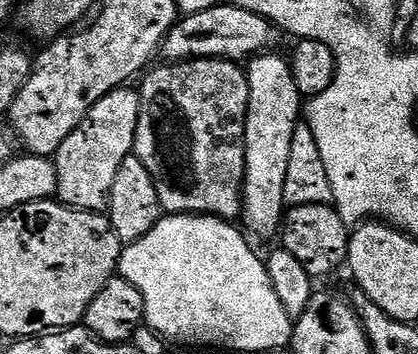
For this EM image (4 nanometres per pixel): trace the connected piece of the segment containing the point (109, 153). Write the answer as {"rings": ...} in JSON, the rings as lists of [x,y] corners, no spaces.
{"rings":[[[131,87],[114,89],[109,95],[102,97],[95,106],[81,119],[79,126],[61,143],[61,147],[53,154],[57,171],[57,187],[55,192],[60,205],[68,205],[71,209],[84,209],[90,213],[103,213],[111,202],[113,179],[117,179],[117,171],[125,159],[132,156],[135,148],[135,132],[139,118],[139,95]]]}

